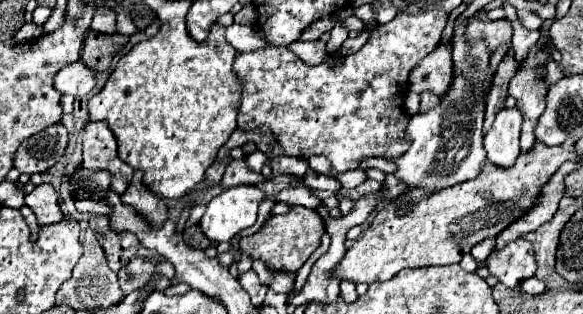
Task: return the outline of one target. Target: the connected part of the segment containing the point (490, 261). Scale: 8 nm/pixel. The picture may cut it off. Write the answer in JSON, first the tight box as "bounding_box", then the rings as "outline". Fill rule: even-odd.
{"bounding_box":[485,240,537,290],"outline":[[[513,240],[505,248],[491,254],[485,262],[491,276],[503,282],[511,290],[519,290],[521,282],[535,276],[537,264],[531,250],[531,242],[527,240]]]}

